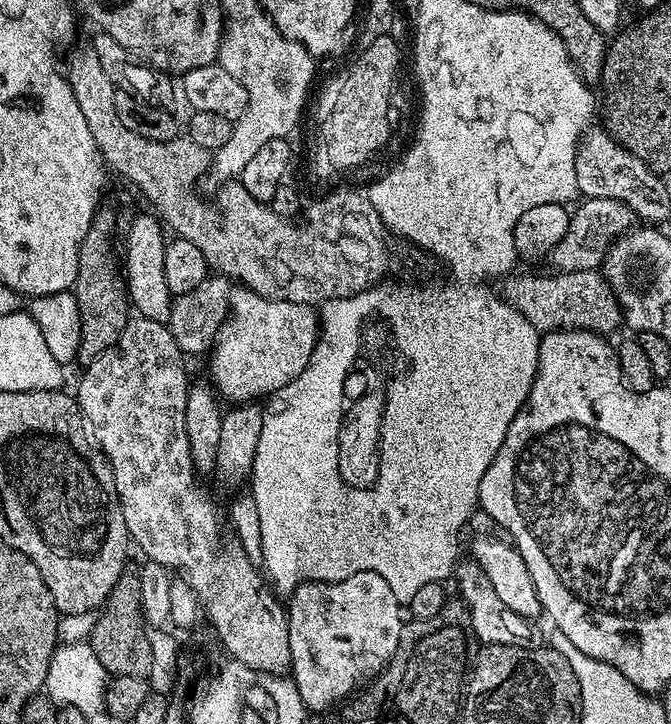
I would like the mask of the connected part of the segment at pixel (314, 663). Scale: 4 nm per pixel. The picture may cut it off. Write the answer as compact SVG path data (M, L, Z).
M359 572L332 584L315 578L305 580L290 593L292 601L287 601L286 615L293 633L312 632L312 652L295 653L290 679L300 681L300 692L312 708L324 708L324 704L344 696L352 684L379 676L388 664L398 646L402 602L382 574Z

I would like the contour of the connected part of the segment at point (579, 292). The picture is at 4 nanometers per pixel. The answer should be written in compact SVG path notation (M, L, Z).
M599 271L556 272L551 274L552 276L516 275L507 277L506 299L524 315L526 322L530 322L530 326L534 326L541 334L558 332L565 328L599 330L608 334L616 323L621 323L622 309Z

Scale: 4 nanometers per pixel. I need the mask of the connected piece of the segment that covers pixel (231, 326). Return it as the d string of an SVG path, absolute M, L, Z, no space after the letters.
M247 286L233 287L228 319L218 330L207 357L210 383L217 397L235 406L263 401L282 390L306 370L317 335L318 312L313 305L271 300Z

